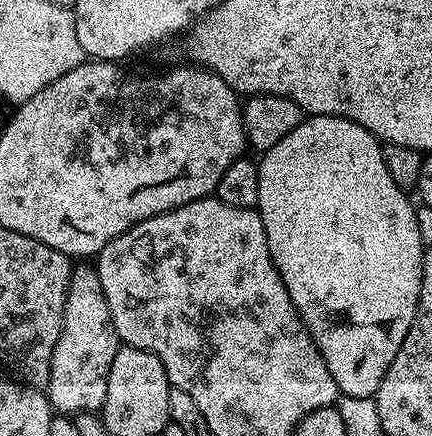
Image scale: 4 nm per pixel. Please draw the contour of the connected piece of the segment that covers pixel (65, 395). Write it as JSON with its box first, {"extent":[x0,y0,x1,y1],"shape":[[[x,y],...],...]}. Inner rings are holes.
{"extent":[45,264,121,416],"shape":[[[79,264],[72,269],[63,313],[63,331],[57,340],[57,348],[53,348],[51,382],[45,387],[51,409],[59,416],[102,411],[109,368],[121,345],[111,319],[109,304],[105,300],[105,292],[101,288],[98,269],[94,265],[87,265],[91,264]]]}

